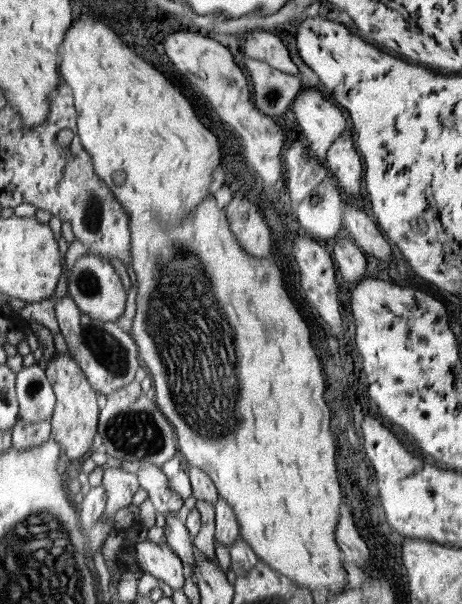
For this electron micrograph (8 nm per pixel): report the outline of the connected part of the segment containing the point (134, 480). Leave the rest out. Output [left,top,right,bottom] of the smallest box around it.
[102,469,141,519]

